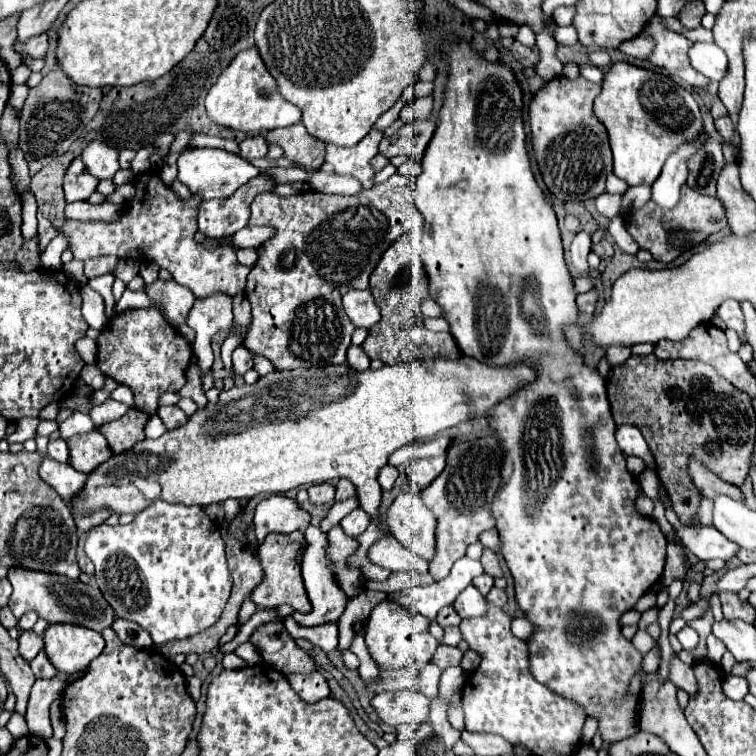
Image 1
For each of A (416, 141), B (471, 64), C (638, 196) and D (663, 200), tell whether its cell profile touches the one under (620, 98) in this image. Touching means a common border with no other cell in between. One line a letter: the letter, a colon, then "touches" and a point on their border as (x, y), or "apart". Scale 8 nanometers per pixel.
A: apart
B: apart
C: touches (640, 184)
D: touches (674, 152)

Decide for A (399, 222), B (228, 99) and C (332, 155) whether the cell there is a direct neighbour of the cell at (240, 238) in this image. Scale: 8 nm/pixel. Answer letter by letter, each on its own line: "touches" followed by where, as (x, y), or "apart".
A: touches (268, 226)
B: apart
C: apart

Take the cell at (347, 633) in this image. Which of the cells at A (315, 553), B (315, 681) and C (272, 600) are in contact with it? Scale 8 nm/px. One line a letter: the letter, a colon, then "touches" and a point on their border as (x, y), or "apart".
A: touches (344, 609)
B: apart
C: apart

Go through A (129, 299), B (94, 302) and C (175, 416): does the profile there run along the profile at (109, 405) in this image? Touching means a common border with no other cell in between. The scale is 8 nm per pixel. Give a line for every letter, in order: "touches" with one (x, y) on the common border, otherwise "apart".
A: apart
B: apart
C: apart

